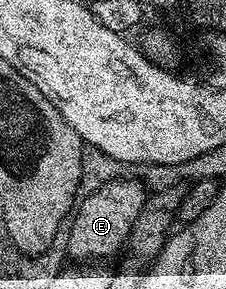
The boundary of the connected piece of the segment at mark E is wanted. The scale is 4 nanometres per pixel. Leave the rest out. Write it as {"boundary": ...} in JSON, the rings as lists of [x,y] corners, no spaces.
{"boundary":[[[127,176],[116,177],[98,190],[90,189],[86,198],[84,195],[80,199],[68,227],[67,254],[70,259],[78,258],[81,261],[78,263],[85,264],[88,258],[109,258],[128,243],[131,228],[135,220],[139,220],[139,212],[143,212],[147,197],[146,183],[141,182]]]}

